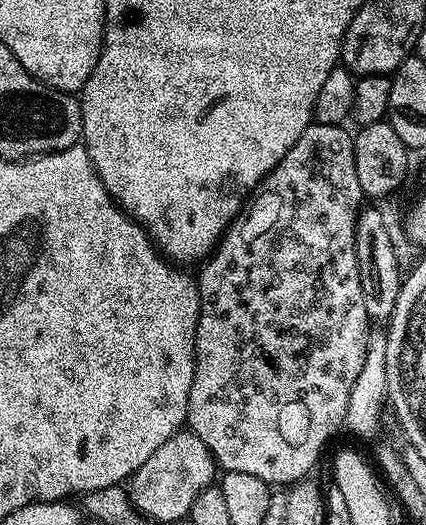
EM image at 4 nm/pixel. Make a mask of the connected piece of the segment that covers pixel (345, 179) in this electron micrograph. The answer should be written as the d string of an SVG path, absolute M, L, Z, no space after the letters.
M311 124L305 132L300 136L300 140L296 140L294 147L288 152L288 156L284 156L284 160L280 160L280 164L276 164L276 168L262 181L260 189L249 199L248 205L243 209L242 213L230 223L230 227L226 229L225 234L215 246L213 254L201 263L202 275L197 275L196 281L198 284L198 302L202 306L202 314L198 318L196 324L196 348L194 349L194 375L192 376L192 392L188 392L188 412L186 413L186 421L188 428L196 436L200 436L200 440L204 440L204 444L208 448L208 452L212 452L215 463L223 471L231 470L232 472L248 472L250 475L259 477L271 486L284 484L290 486L307 477L306 474L318 462L318 457L322 454L322 449L330 442L330 437L339 429L343 429L346 421L346 413L348 412L348 396L352 396L352 384L356 384L356 376L360 376L360 368L364 368L364 356L366 355L366 345L370 339L370 331L372 323L368 312L364 308L364 296L360 292L360 272L358 271L358 261L356 260L356 224L358 223L358 211L363 209L364 195L360 188L360 179L356 177L356 156L354 155L354 139L351 131L346 131L342 126L320 126Z

